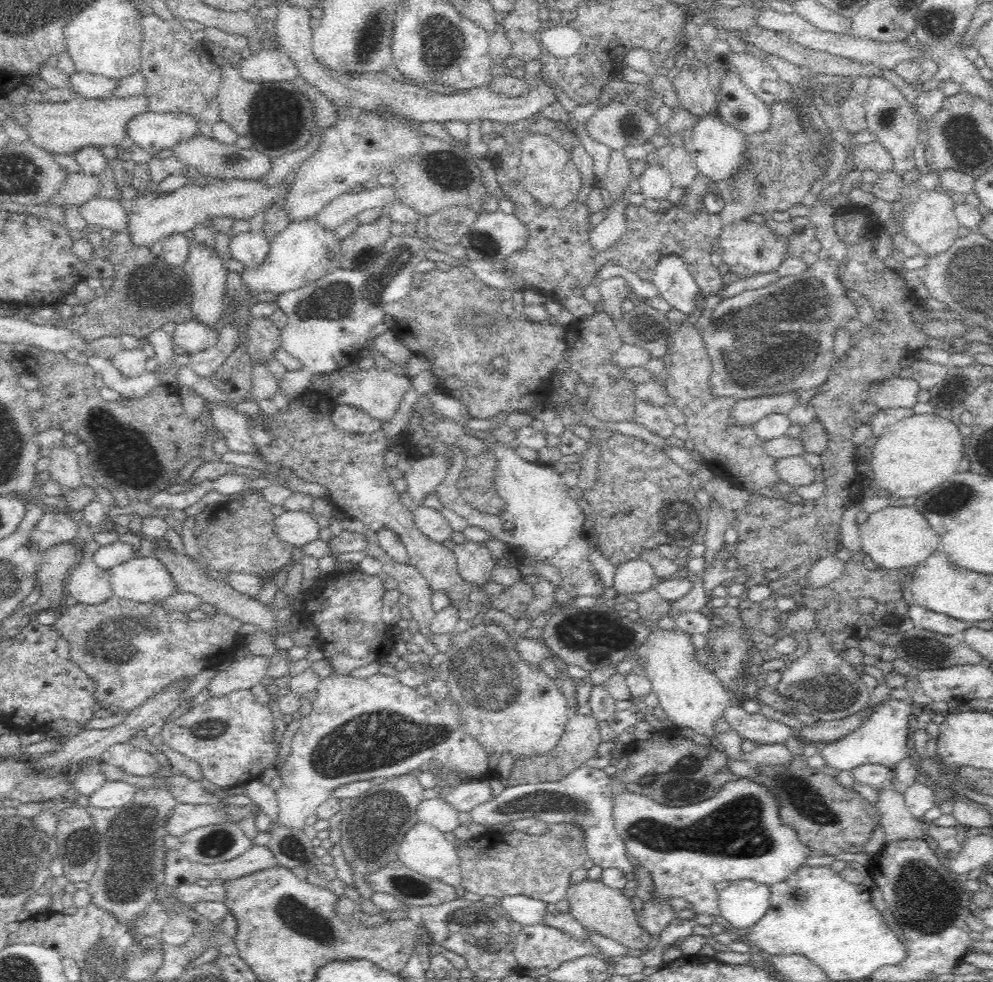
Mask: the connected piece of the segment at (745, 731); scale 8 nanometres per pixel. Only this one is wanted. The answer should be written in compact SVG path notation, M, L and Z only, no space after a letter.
M728 705L722 717L744 740L752 740L759 745L785 744L797 732L786 724L766 719L760 714L748 714L741 706Z

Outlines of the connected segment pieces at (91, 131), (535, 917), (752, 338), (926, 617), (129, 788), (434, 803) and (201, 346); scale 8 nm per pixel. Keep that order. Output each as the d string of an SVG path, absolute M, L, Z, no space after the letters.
M147 95L108 97L107 99L87 99L76 96L63 103L32 103L23 104L30 119L27 128L30 141L39 148L54 155L72 156L78 150L88 147L107 148L113 151L116 147L127 148L128 129L136 116L142 116L149 110Z
M506 896L500 905L508 912L508 920L522 926L546 925L547 905L540 900L526 896Z
M827 190L818 197L820 200L809 216L810 225L817 232L816 239L822 244L822 249L817 254L818 261L799 276L782 277L770 286L746 290L732 298L726 297L711 313L711 323L701 335L713 368L709 383L714 394L749 399L790 390L817 388L829 379L832 367L837 362L832 351L836 333L840 329L846 329L851 320L858 320L858 311L843 282L847 246L835 229L837 210L824 204L828 193Z
M910 606L910 619L914 627L943 636L957 636L960 638L973 625L964 621L925 610L920 606Z
M106 781L105 786L90 797L89 804L98 810L124 810L132 804L138 787L120 781Z
M442 796L424 799L417 808L417 820L428 823L440 832L452 832L461 826L458 811L448 804Z
M190 319L188 322L176 325L171 339L178 353L191 355L214 346L217 334L210 327Z

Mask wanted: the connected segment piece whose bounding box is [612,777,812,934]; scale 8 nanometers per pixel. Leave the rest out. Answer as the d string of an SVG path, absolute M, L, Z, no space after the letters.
M741 777L737 781L726 783L721 791L711 799L703 800L698 804L685 805L682 807L667 807L666 805L660 804L647 796L622 790L618 794L612 796L613 812L615 817L613 819L614 826L620 839L624 841L624 846L626 847L627 854L632 858L636 865L645 868L652 876L652 882L654 883L655 898L658 902L650 902L646 904L644 908L644 913L641 914L640 923L641 927L645 928L650 934L660 934L661 930L670 924L670 921L675 918L675 913L673 909L668 905L670 899L674 897L684 898L684 901L688 904L692 904L695 908L696 913L710 914L710 916L719 915L719 890L716 888L716 884L719 882L729 882L732 883L735 880L750 879L762 884L772 886L773 884L782 882L786 880L788 876L793 875L799 868L806 865L806 860L811 856L811 850L802 841L801 837L798 836L797 829L792 828L789 824L784 824L781 819L781 810L779 800L777 796L765 786L754 782L750 778Z

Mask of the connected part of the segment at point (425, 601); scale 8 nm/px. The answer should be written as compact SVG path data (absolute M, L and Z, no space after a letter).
M346 518L340 522L342 524L342 530L348 530L350 532L362 533L364 535L364 539L366 539L366 546L364 546L364 553L368 556L374 557L382 561L383 574L385 574L388 578L396 580L398 582L398 589L401 594L408 596L409 608L412 611L412 617L414 621L418 623L419 633L428 640L430 645L434 645L436 647L436 651L438 653L445 653L451 650L451 638L449 636L440 636L436 633L432 633L432 621L437 614L431 606L431 592L432 589L428 584L428 581L423 577L423 574L409 562L398 562L396 558L390 556L383 548L379 545L379 536L377 532L370 530L363 522L359 520Z

